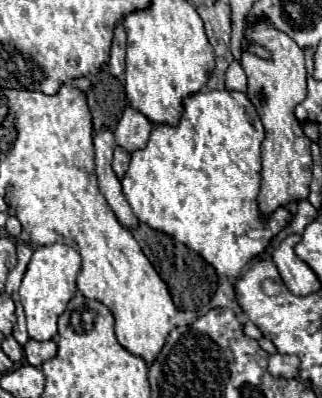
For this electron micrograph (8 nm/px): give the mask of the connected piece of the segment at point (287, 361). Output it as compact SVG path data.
M270 355L268 361L268 373L272 377L284 377L284 379L292 379L298 377L298 367L300 367L300 359L294 355Z

